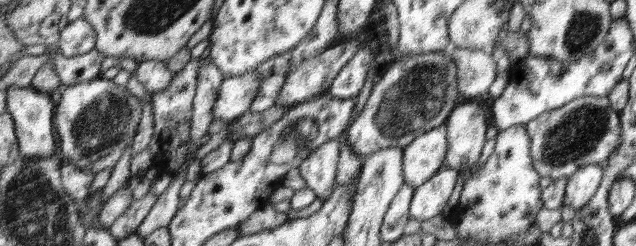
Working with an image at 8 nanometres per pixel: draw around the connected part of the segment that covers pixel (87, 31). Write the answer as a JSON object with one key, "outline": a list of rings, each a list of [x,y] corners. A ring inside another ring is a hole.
{"outline":[[[83,17],[69,26],[62,32],[59,42],[59,52],[67,57],[76,57],[94,49],[97,43],[95,29]]]}

